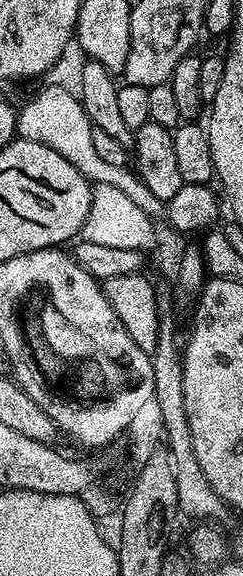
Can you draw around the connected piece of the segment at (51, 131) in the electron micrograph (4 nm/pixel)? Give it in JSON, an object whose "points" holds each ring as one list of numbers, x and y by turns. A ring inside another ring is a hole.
{"points":[[45,85,25,106,20,106,17,109,16,136,23,141,43,143,43,147,51,147,51,151,59,151,59,155,63,155,63,159,67,159,67,163,71,163,93,185,119,187,119,191,128,195,148,217,164,218,166,202,155,199,147,183,143,183,132,168,114,167,97,154,95,142,91,139,94,131,91,119,87,111,83,111,80,96,69,89,61,85]]}

